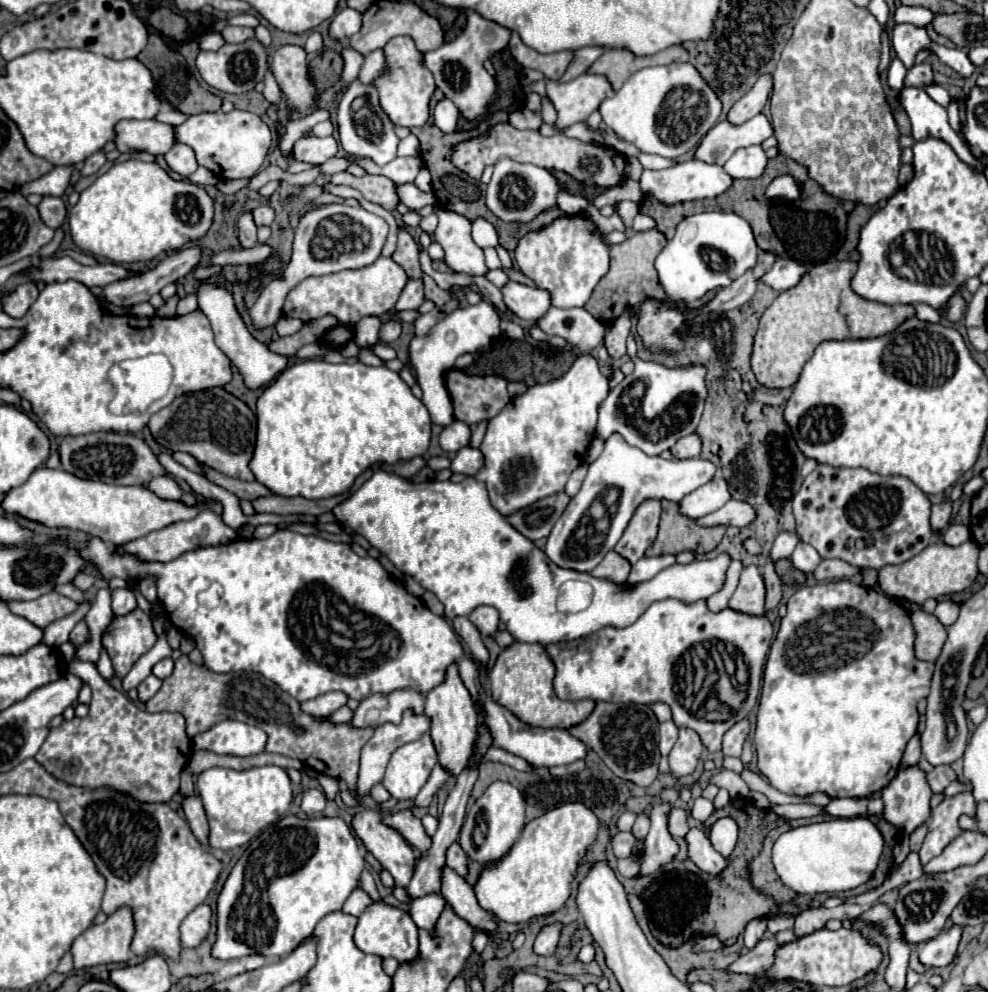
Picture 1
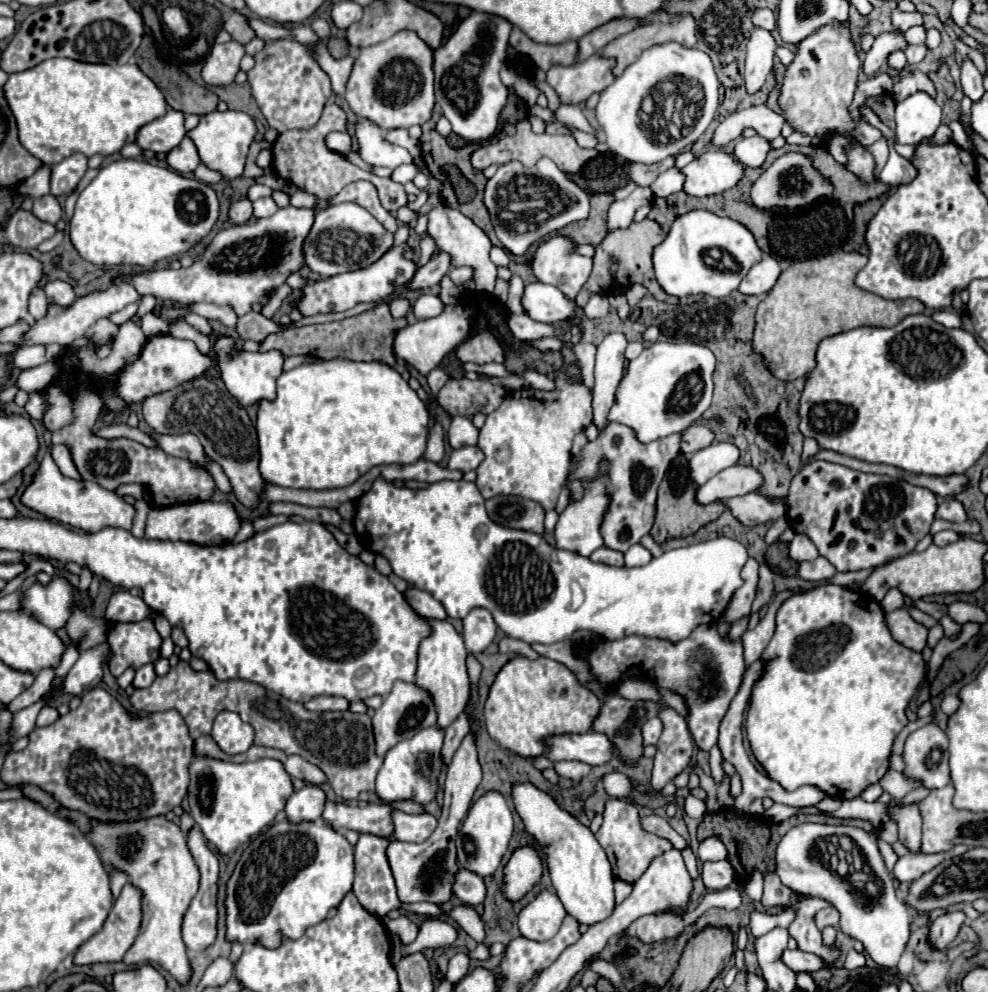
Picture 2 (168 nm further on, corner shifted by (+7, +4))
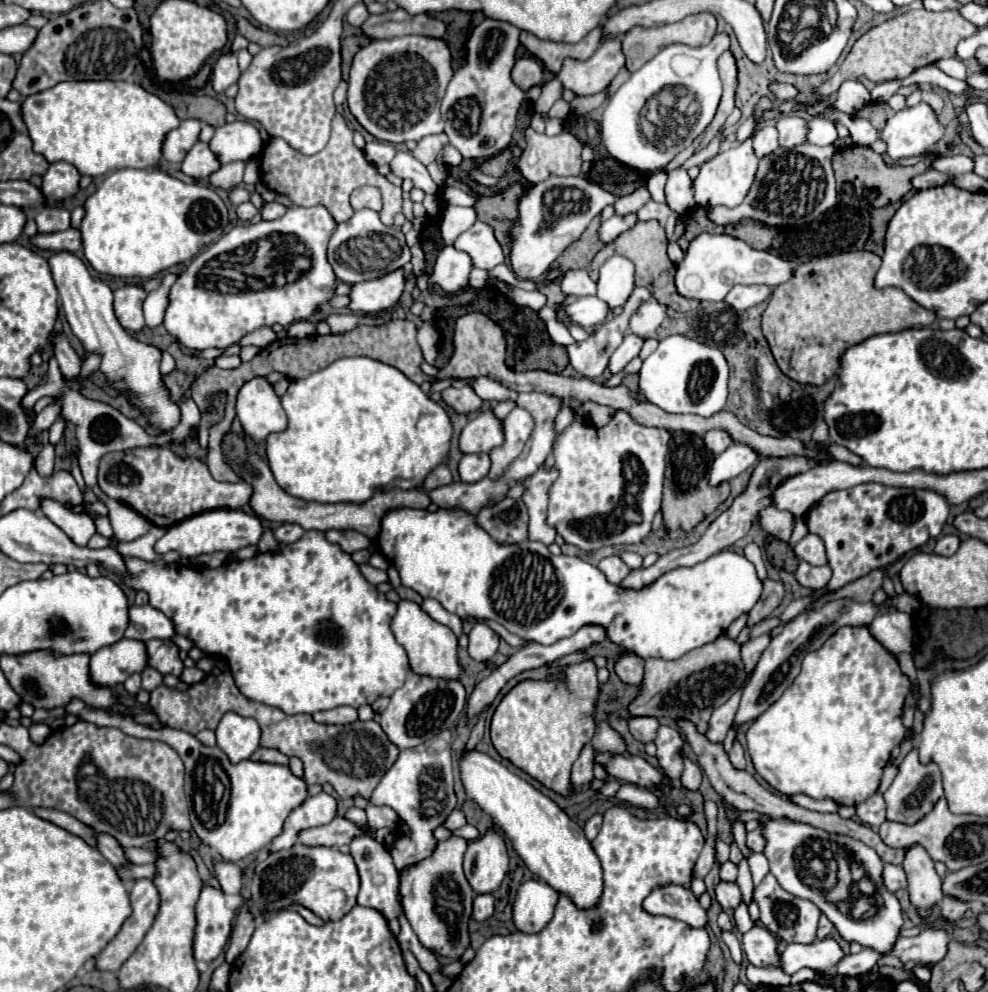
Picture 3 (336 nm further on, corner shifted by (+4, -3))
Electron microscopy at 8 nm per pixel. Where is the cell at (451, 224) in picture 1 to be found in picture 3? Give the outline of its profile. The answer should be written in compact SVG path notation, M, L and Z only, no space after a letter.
M477 221L471 229L461 233L455 241L455 247L469 253L473 259L473 265L479 269L493 269L495 265L505 263L505 253L499 241L495 239L493 227Z

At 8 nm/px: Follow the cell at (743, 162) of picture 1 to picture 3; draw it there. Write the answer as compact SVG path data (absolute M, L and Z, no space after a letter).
M763 125L753 139L753 147L755 147L757 157L765 157L765 155L773 153L779 147L775 125Z

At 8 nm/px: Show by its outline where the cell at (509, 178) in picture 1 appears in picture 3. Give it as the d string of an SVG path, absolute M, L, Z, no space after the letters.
M549 177L543 183L533 185L523 193L519 201L519 219L511 227L513 249L511 267L521 279L539 279L545 275L555 259L581 237L589 221L599 215L607 205L613 205L617 195L605 191L603 187L589 183L585 177Z

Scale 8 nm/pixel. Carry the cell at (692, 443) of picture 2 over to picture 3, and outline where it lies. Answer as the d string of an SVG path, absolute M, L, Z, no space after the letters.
M713 429L713 431L705 433L703 439L705 439L705 447L707 447L713 455L723 453L723 451L733 443L731 435L729 435L727 431L721 431L721 429Z

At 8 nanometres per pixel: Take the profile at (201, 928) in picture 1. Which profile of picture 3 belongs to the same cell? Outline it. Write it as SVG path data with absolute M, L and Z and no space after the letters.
M203 887L197 901L197 927L195 927L195 959L211 963L217 959L231 933L233 911L225 905L219 889Z

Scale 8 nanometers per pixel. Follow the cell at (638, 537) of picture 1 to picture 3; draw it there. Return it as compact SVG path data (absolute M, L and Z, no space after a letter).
M615 411L603 427L577 421L573 413L573 423L557 437L553 451L559 475L549 489L547 525L583 551L645 539L661 507L669 439L669 431L635 423L627 411Z

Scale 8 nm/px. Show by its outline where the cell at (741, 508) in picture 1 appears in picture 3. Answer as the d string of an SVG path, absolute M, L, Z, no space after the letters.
M767 507L761 511L761 521L759 525L773 537L781 541L789 541L793 527L795 527L795 517L791 511L779 511L777 507Z

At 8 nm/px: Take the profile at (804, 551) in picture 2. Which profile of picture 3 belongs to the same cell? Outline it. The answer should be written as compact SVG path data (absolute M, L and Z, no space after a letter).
M807 533L793 549L799 559L805 559L811 565L825 565L827 563L823 539L819 539L819 535L815 535L815 533Z

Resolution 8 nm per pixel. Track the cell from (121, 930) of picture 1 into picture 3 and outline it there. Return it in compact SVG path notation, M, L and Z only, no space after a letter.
M137 879L129 895L133 915L123 923L117 937L97 955L97 969L101 971L117 971L131 957L159 911L159 891L151 879Z

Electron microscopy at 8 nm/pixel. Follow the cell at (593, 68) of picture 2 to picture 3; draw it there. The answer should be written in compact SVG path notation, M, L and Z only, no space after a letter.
M607 37L589 59L565 59L557 79L575 95L595 95L611 83L623 65L621 39Z

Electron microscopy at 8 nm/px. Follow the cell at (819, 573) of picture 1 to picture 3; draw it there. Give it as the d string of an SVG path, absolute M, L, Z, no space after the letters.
M799 561L799 567L795 571L797 581L807 587L807 589L821 589L829 583L831 579L831 567L823 565L823 567L811 567L809 563Z

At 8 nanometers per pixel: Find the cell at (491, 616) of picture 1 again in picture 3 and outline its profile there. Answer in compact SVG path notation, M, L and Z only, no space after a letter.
M477 623L469 633L469 655L475 661L487 661L495 655L499 647L499 637L485 625Z

